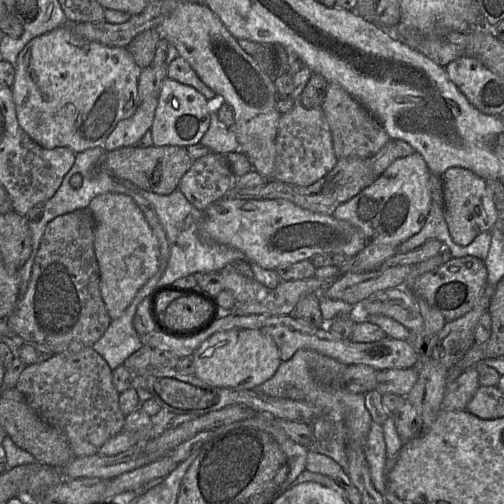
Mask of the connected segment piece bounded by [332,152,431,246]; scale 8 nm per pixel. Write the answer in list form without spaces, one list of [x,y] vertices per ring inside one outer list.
[[[420,153],[398,157],[371,185],[341,203],[332,215],[358,227],[368,241],[399,246],[418,233],[426,221],[431,205],[430,175]]]

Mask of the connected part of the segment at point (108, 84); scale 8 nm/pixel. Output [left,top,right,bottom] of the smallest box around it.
[11,23,140,153]

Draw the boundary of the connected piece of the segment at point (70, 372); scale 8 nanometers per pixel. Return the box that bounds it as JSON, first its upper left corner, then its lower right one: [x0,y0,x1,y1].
[15,347,126,457]

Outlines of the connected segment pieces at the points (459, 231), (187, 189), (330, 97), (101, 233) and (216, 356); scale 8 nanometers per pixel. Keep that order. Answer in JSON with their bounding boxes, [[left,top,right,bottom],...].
[[441,167,498,246],[178,152,236,210],[321,83,390,159],[88,192,159,320],[193,328,281,390]]

